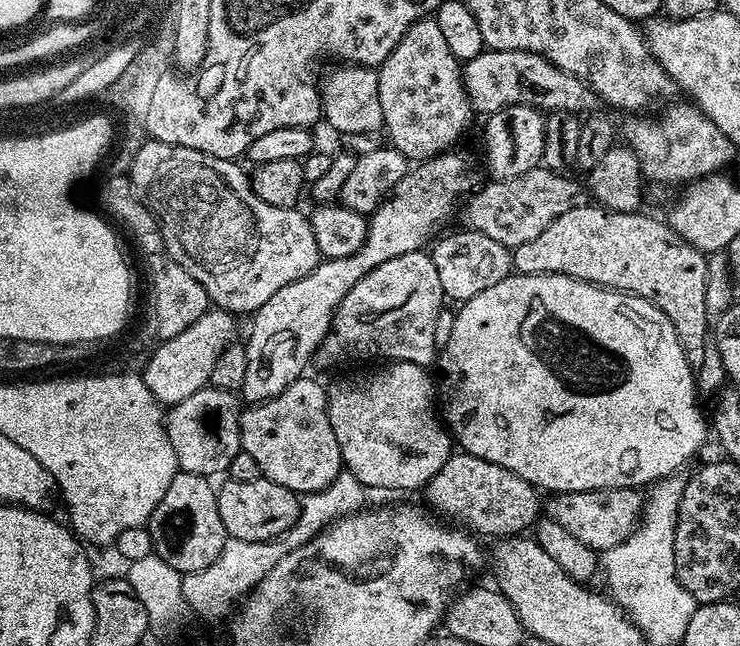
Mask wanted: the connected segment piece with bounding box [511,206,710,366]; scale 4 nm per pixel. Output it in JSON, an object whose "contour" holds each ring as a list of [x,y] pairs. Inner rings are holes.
{"contour":[[[599,206],[575,208],[566,214],[562,214],[562,218],[550,222],[550,226],[546,226],[546,230],[542,230],[542,234],[538,234],[538,238],[534,238],[534,242],[526,242],[522,246],[511,249],[512,267],[522,276],[545,276],[546,274],[573,276],[574,279],[585,280],[588,284],[599,284],[602,288],[614,288],[618,292],[627,292],[633,296],[641,296],[644,300],[648,300],[655,304],[656,307],[661,308],[664,311],[664,316],[670,318],[670,322],[678,334],[680,345],[686,354],[689,364],[699,366],[704,361],[704,353],[709,351],[710,348],[710,344],[708,344],[708,328],[710,332],[710,320],[708,324],[708,264],[704,261],[707,260],[705,253],[698,251],[694,246],[690,246],[690,242],[683,240],[663,219],[655,220],[652,216],[644,215],[643,211],[610,212],[607,208]]]}

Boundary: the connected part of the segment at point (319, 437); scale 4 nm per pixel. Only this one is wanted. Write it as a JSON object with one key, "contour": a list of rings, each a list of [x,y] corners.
{"contour":[[[301,378],[295,380],[282,394],[265,400],[262,404],[245,407],[240,413],[240,447],[246,454],[258,462],[261,477],[270,482],[278,482],[278,486],[286,486],[286,490],[297,494],[317,492],[330,482],[342,470],[338,438],[334,438],[334,430],[330,426],[330,418],[326,411],[326,388],[316,380]]]}

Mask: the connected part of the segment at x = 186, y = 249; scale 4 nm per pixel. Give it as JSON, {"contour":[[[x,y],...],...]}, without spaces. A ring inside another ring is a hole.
{"contour":[[[150,141],[130,160],[130,188],[156,215],[163,251],[202,282],[209,301],[225,312],[255,314],[282,286],[314,270],[322,257],[309,217],[300,213],[299,207],[283,208],[262,202],[254,194],[251,179],[238,165],[236,160],[214,158],[186,146]]]}

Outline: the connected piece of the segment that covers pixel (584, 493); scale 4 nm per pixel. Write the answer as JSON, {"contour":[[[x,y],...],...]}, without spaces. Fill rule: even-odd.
{"contour":[[[603,488],[602,490],[582,490],[581,492],[558,492],[549,495],[546,500],[547,519],[558,522],[566,534],[578,538],[586,546],[596,549],[603,554],[607,548],[613,548],[621,544],[632,533],[642,516],[644,496],[635,488]]]}

